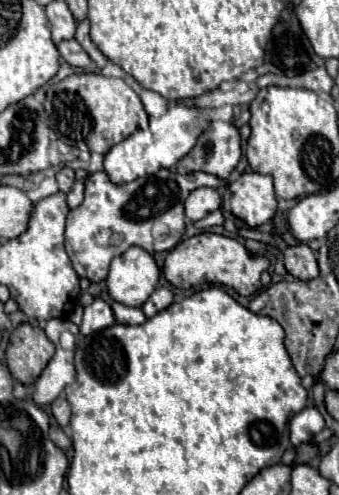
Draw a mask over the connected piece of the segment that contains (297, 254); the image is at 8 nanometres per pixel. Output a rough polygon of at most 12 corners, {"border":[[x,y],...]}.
{"border":[[306,244],[284,250],[284,266],[298,280],[314,280],[318,264]]}

